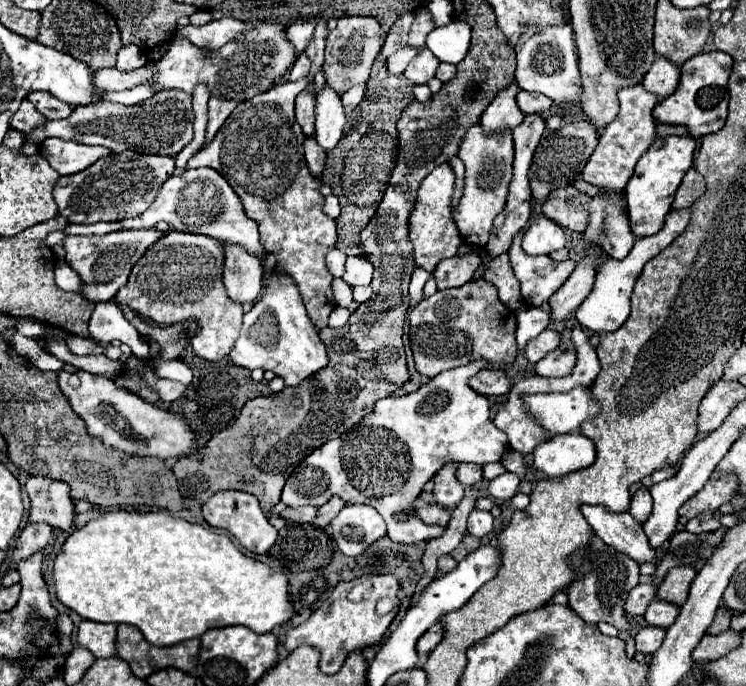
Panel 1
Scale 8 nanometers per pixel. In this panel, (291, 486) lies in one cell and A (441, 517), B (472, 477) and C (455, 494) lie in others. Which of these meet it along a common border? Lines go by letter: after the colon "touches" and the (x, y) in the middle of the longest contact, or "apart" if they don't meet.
A: touches (425, 522)
B: touches (470, 462)
C: touches (443, 466)

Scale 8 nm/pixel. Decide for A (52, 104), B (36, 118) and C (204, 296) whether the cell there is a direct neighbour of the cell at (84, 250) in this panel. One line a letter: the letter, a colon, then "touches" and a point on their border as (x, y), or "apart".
A: apart
B: apart
C: touches (134, 265)

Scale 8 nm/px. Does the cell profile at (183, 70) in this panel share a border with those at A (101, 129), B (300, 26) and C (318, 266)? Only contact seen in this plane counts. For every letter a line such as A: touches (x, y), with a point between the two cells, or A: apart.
A: touches (174, 89)
B: touches (290, 41)
C: touches (260, 93)

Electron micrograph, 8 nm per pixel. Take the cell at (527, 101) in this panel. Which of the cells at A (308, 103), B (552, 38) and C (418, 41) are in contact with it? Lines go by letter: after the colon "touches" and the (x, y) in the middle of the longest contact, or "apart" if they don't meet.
A: apart
B: touches (539, 93)
C: apart

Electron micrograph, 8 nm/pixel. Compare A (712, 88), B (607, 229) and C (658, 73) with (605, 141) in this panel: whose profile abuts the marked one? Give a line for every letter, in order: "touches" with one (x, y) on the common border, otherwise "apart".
A: touches (652, 113)
B: touches (612, 188)
C: touches (650, 91)

